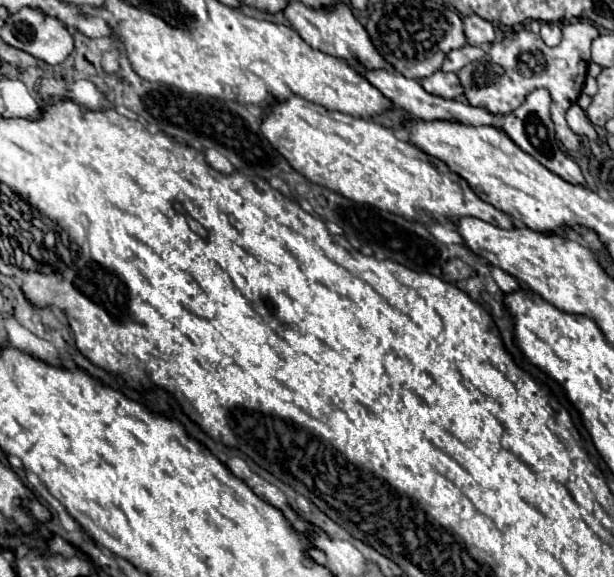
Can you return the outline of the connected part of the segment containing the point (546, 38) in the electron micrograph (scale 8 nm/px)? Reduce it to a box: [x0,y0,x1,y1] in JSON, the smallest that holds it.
[540,22,562,47]

